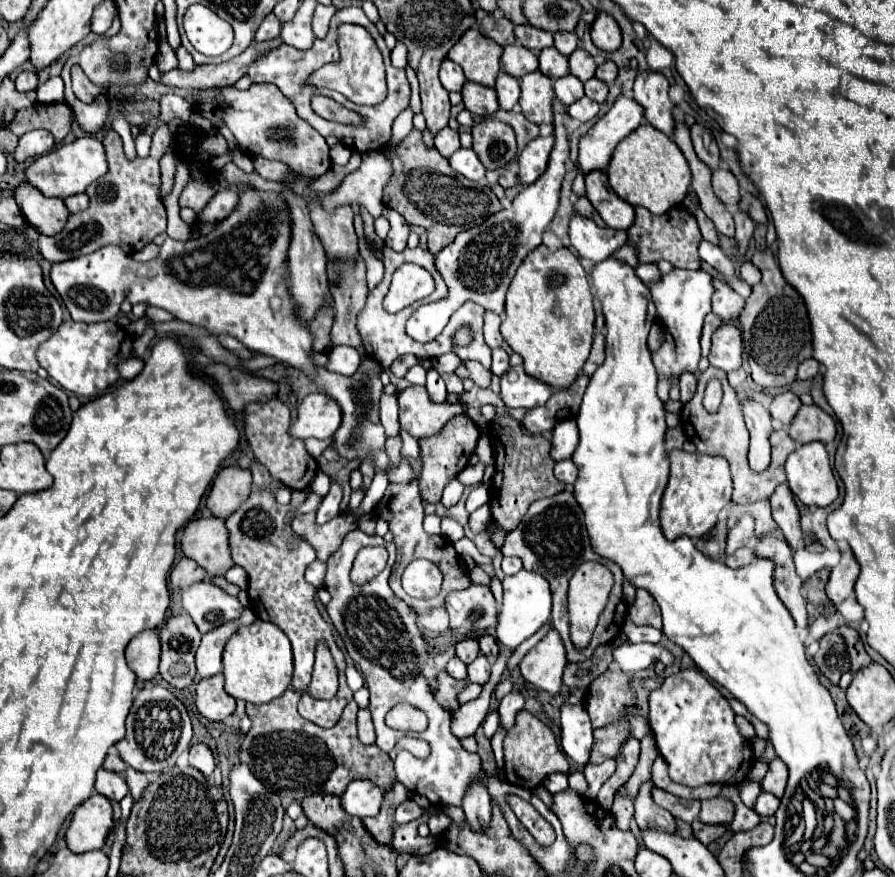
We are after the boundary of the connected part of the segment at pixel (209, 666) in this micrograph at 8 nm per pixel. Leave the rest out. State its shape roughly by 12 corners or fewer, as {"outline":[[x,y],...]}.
{"outline":[[237,619],[203,635],[197,649],[201,679],[221,673],[221,653]]}

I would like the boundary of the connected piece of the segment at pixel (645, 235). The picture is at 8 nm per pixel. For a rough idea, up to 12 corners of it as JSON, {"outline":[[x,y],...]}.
{"outline":[[679,205],[635,209],[627,245],[639,263],[701,269],[699,225]]}

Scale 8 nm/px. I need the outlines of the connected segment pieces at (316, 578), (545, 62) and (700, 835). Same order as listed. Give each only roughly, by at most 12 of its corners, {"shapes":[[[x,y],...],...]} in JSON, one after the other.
{"shapes":[[[315,559],[305,571],[313,587],[321,589],[327,563]],[[555,47],[539,53],[539,71],[551,79],[569,73]],[[691,823],[695,839],[703,845],[719,839],[725,833],[725,827],[707,827]]]}

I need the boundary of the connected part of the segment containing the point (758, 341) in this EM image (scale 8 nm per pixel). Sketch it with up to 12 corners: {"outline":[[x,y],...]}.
{"outline":[[769,251],[739,315],[751,377],[795,381],[811,357],[807,309]]}

